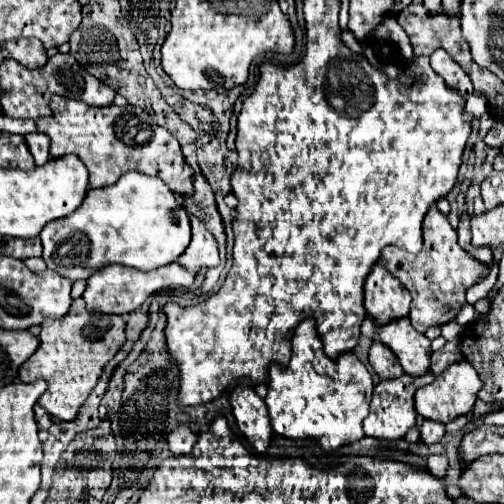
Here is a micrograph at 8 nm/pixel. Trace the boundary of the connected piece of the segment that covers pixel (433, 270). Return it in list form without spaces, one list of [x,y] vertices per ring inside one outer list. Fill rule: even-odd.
[[[431,206],[423,220],[423,240],[423,252],[419,252],[415,258],[401,258],[399,254],[403,252],[395,246],[387,246],[387,250],[381,254],[381,264],[391,274],[395,274],[395,278],[399,278],[413,296],[409,322],[417,332],[425,332],[431,326],[443,326],[455,320],[461,306],[465,304],[465,292],[489,274],[487,266],[479,264],[457,244],[457,232],[451,228],[447,216],[437,210],[437,206]]]

